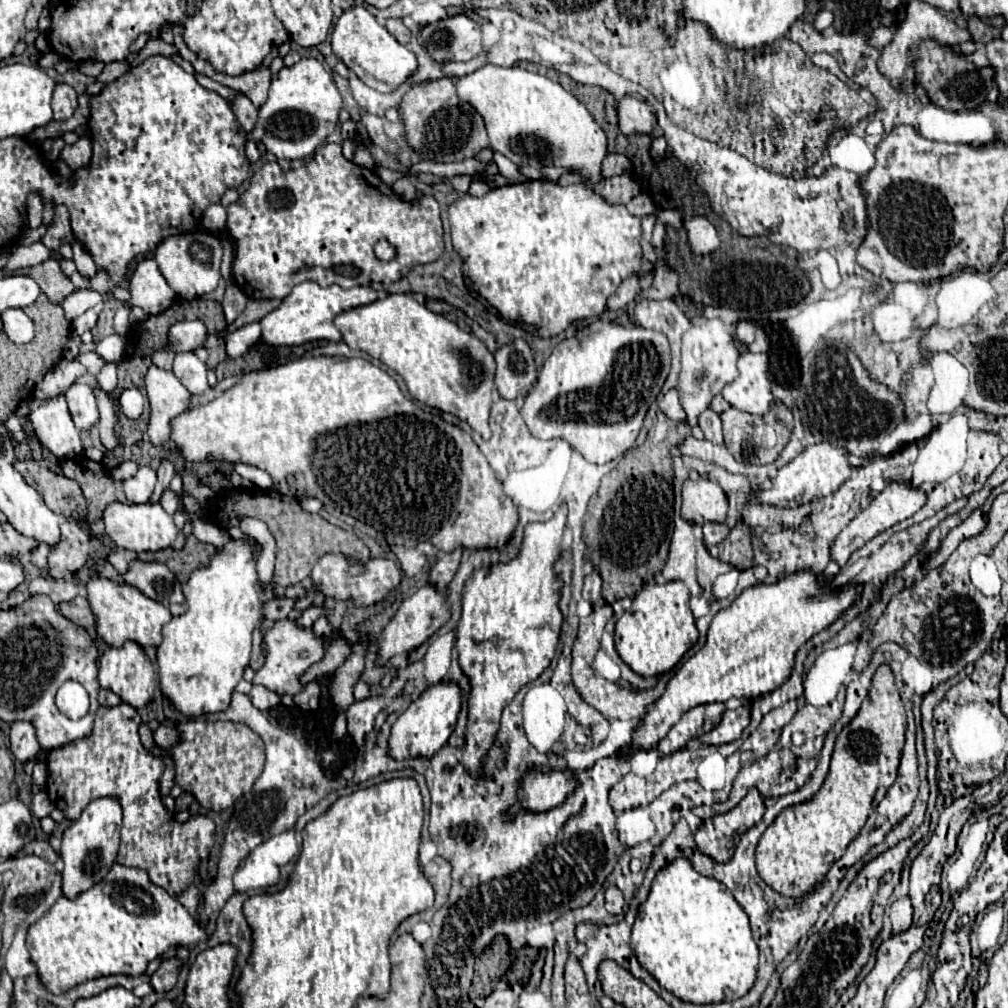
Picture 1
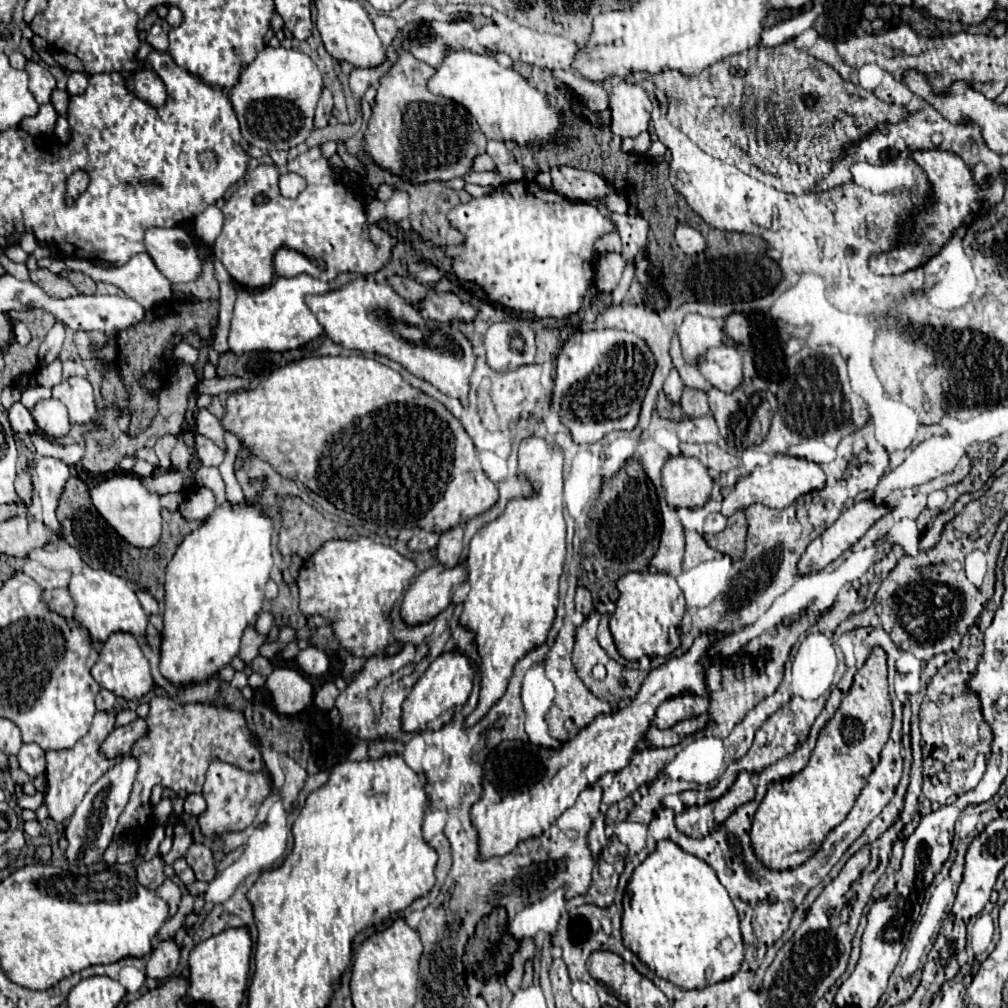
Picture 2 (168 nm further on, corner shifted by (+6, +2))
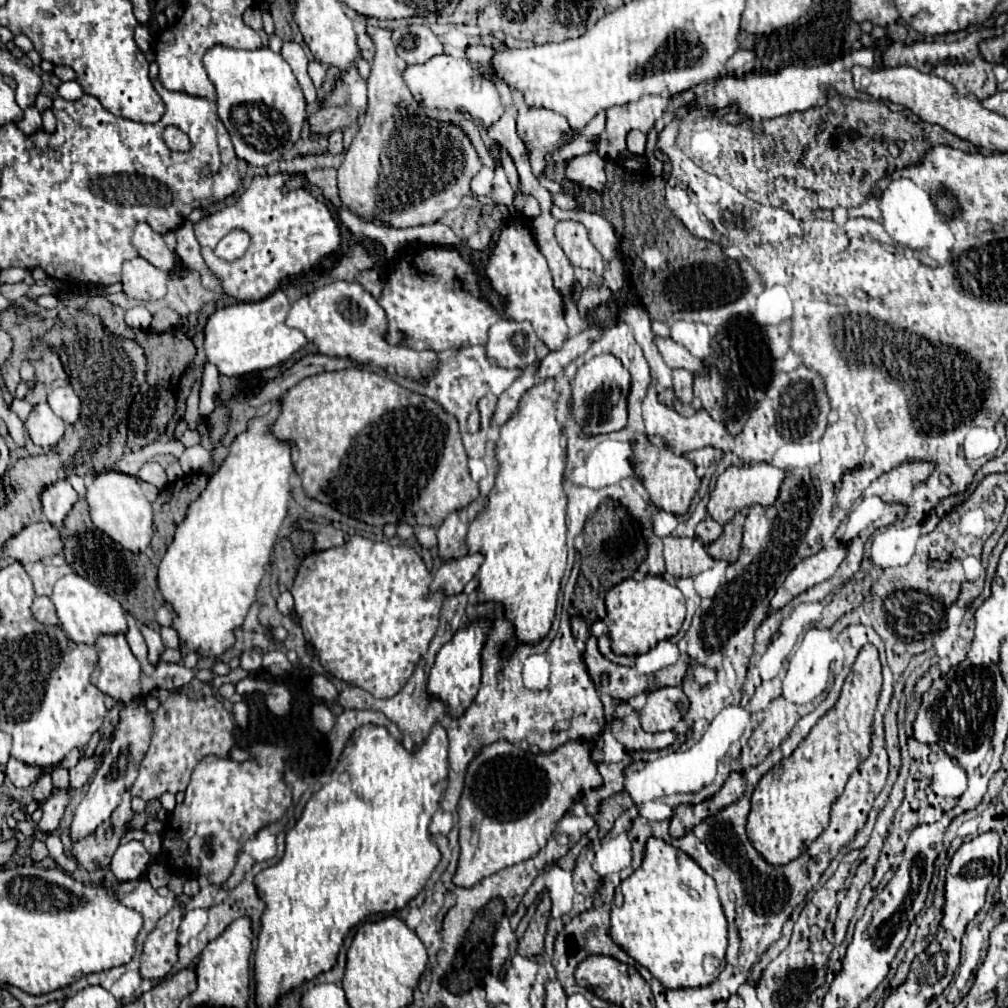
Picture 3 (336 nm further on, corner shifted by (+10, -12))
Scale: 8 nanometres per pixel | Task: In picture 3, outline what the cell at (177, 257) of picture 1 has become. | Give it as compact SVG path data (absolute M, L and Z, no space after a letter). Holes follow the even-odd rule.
M144 222L136 224L134 234L132 234L132 244L136 246L138 254L142 258L146 258L150 264L154 264L156 268L166 270L166 272L174 268L174 264L176 264L174 252L168 250L162 234L154 232L148 224L144 224Z

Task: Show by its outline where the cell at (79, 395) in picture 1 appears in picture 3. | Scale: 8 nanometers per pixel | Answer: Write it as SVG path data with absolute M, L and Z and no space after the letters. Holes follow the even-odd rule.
M64 386L64 388L56 388L50 392L48 396L48 404L50 408L66 422L66 424L74 424L80 418L80 400L74 394L72 386Z

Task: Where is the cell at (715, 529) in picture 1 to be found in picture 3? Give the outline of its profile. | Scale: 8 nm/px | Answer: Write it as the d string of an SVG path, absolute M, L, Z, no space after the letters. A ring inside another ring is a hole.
M706 516L706 518L696 526L696 536L700 536L704 544L714 542L720 534L722 534L722 526L720 526L716 520L712 520L710 516Z

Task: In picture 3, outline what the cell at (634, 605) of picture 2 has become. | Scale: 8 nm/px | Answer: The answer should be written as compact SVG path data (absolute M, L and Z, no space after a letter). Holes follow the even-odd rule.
M662 576L626 578L606 592L606 610L610 618L612 650L616 654L644 654L654 648L660 640L672 638L684 622L686 606L678 586L666 582Z

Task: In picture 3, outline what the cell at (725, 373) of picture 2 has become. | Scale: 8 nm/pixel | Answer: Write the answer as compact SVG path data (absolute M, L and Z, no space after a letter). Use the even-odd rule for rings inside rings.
M654 336L654 344L670 368L686 368L692 374L700 370L702 362L698 362L698 358L694 358L688 350L684 350L684 346L680 346L678 342L672 342L672 338Z

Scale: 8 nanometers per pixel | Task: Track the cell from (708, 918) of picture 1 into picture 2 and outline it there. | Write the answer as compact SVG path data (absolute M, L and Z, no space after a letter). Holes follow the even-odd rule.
M672 840L658 842L656 850L634 870L626 894L624 894L624 916L622 916L622 938L624 946L660 978L676 984L678 988L706 988L720 980L730 980L744 962L744 940L740 932L738 912L718 882L716 872L700 858L684 852Z

